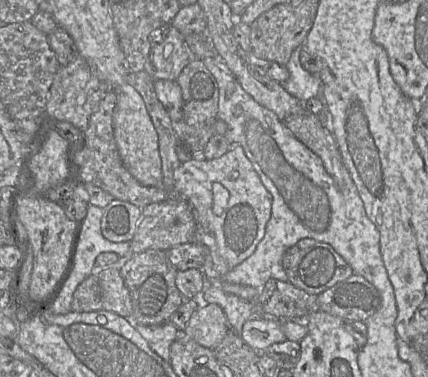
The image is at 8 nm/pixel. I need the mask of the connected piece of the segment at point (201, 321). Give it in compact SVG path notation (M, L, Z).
M202 304L181 331L199 345L212 349L226 336L229 324L223 309L215 304Z

